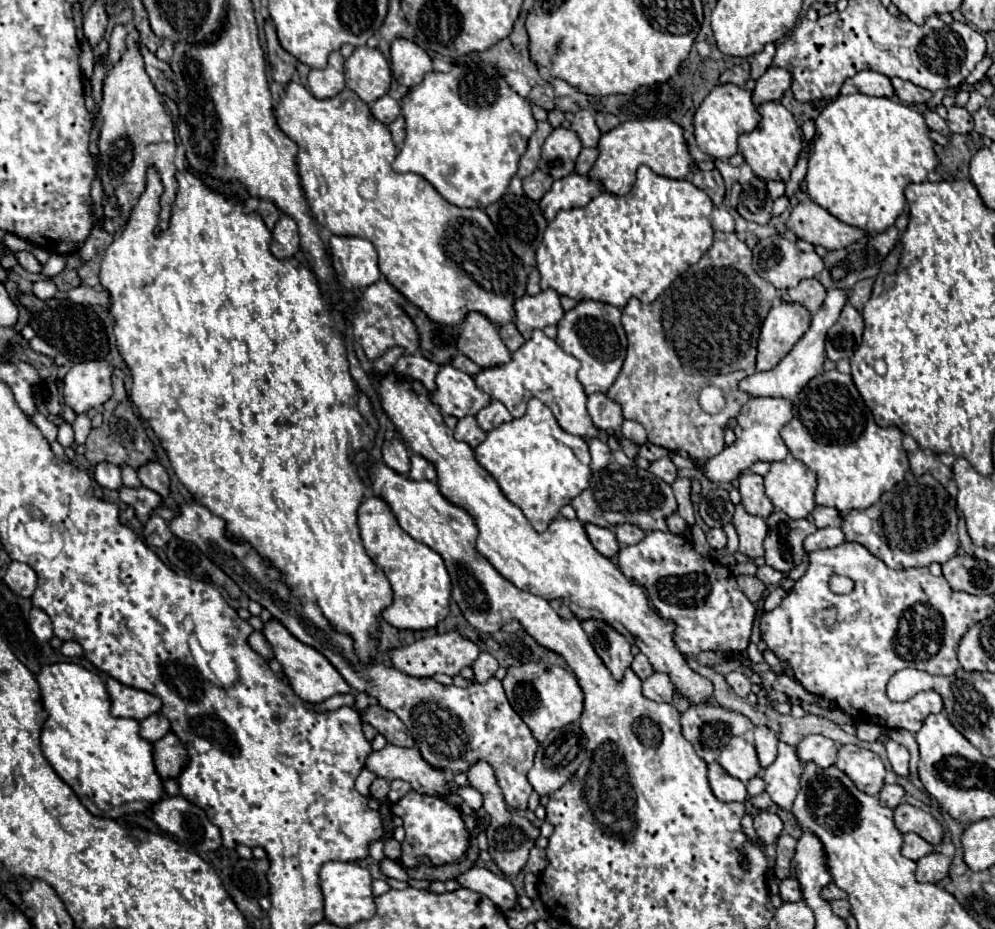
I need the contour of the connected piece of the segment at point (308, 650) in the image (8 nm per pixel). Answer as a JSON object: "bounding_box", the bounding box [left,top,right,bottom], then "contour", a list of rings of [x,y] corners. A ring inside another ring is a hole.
{"bounding_box":[262,618,350,704],"contour":[[[276,618],[268,620],[268,622],[264,624],[262,634],[264,634],[266,640],[270,642],[270,646],[272,646],[272,650],[274,650],[274,658],[280,662],[282,672],[284,672],[284,676],[288,678],[294,694],[296,694],[298,698],[302,698],[304,702],[320,704],[320,702],[324,702],[326,698],[334,696],[334,694],[346,694],[346,692],[350,692],[350,686],[344,682],[344,678],[340,676],[340,672],[326,660],[326,656],[322,656],[322,654],[320,654],[318,650],[314,650],[312,646],[302,644],[296,636],[292,636],[292,634],[288,632],[288,628],[286,628],[280,620],[276,620]]]}

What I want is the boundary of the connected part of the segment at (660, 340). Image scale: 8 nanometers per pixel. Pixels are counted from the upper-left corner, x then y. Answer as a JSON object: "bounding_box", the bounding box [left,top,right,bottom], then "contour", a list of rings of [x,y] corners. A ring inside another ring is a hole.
{"bounding_box":[606,232,776,460],"contour":[[[714,232],[712,248],[700,258],[700,262],[690,266],[676,282],[666,288],[666,296],[662,292],[652,304],[642,304],[638,298],[630,298],[622,308],[622,326],[628,336],[628,354],[620,376],[606,396],[622,406],[624,420],[636,420],[646,428],[648,440],[652,444],[672,452],[684,450],[690,458],[698,460],[712,458],[724,448],[724,428],[728,418],[738,416],[742,404],[750,398],[738,390],[738,382],[756,372],[756,342],[760,326],[772,308],[772,300],[776,298],[776,288],[760,278],[752,270],[750,262],[752,250],[742,240],[738,240],[734,232]],[[704,380],[722,388],[726,396],[726,408],[718,414],[706,414],[698,406],[698,392]]]}

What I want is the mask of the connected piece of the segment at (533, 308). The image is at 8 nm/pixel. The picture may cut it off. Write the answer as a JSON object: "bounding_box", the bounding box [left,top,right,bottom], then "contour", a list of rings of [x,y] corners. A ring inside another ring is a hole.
{"bounding_box":[514,288,564,340],"contour":[[[552,288],[542,290],[536,296],[524,294],[522,298],[514,300],[514,312],[516,312],[514,316],[516,328],[524,336],[524,340],[530,338],[532,330],[558,324],[558,320],[564,316],[560,298]]]}

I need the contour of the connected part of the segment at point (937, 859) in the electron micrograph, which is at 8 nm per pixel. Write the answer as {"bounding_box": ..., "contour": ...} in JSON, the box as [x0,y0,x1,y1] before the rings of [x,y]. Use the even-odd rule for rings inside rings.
{"bounding_box":[916,852,950,882],"contour":[[[932,852],[920,860],[916,860],[916,880],[918,882],[938,882],[948,876],[950,858],[938,852]]]}

